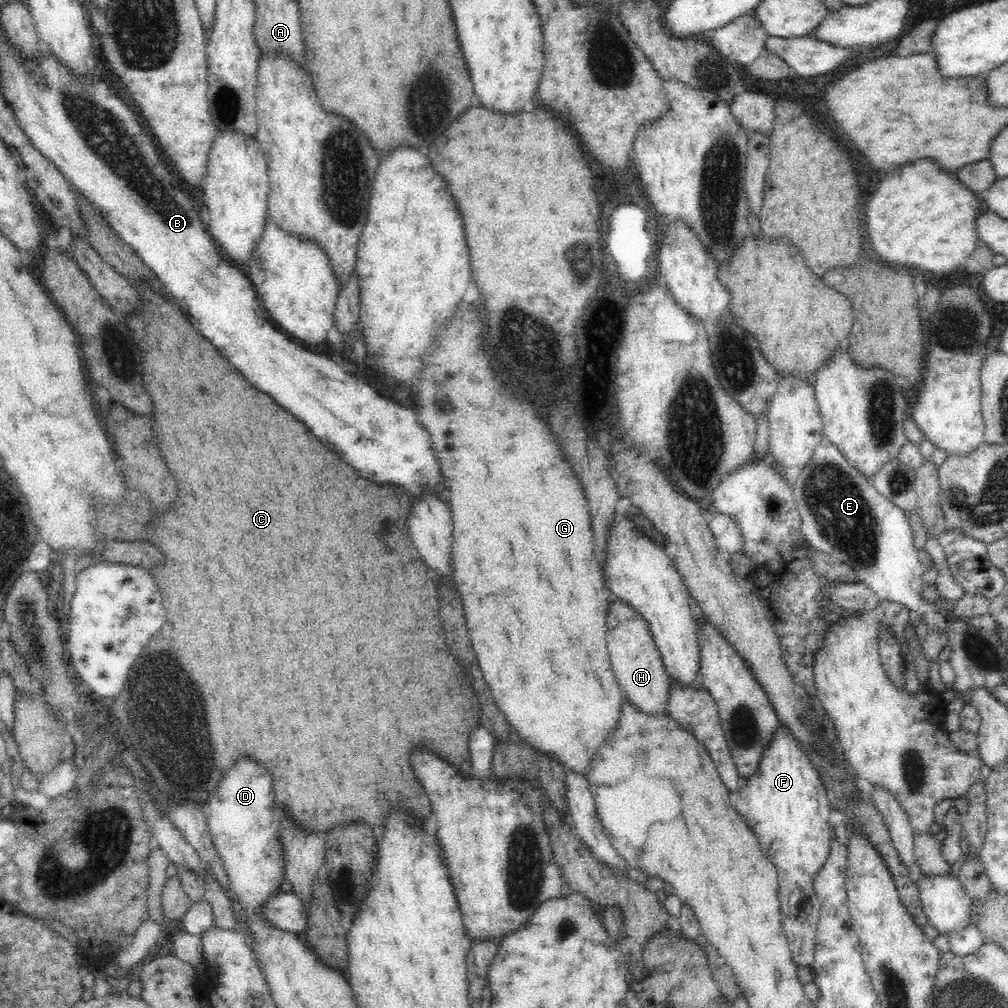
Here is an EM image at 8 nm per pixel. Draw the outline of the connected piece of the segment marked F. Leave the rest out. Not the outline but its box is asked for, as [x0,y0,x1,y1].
[734,726,834,966]

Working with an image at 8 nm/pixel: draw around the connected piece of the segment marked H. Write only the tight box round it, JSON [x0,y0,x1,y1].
[607,599,673,715]

